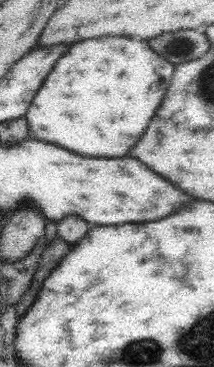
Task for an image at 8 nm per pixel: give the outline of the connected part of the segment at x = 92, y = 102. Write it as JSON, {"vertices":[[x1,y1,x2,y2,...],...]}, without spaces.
{"vertices":[[102,37,74,42,56,61,50,75,44,78,41,88,34,94,34,101,25,115,29,131,40,141,54,143,86,157,124,157,138,143,140,135,160,107,174,69,171,62,150,49,148,41]]}

